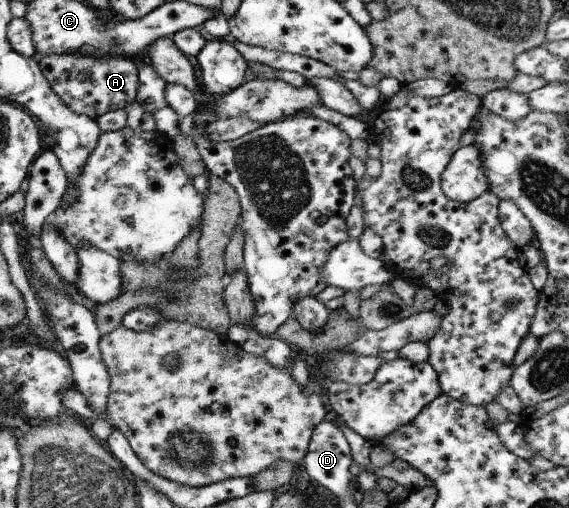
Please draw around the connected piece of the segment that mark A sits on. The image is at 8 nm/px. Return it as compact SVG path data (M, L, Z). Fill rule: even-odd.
M66 52L49 55L39 61L42 73L49 81L55 94L73 111L79 115L87 115L96 120L100 116L134 103L138 93L138 68L135 58L125 55L110 57L94 57L86 54ZM91 68L93 76L89 80L79 80L81 70Z

